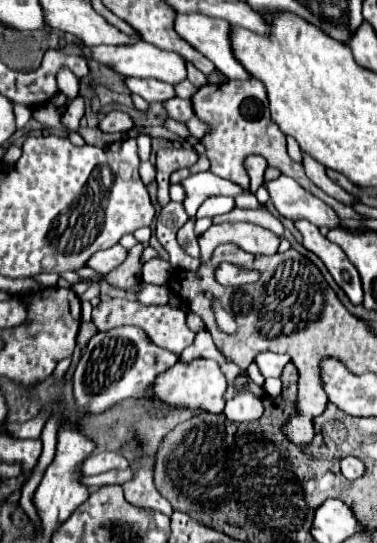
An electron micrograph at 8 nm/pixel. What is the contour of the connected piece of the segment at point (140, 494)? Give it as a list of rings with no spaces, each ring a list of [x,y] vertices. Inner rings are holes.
[[[141,459],[141,461],[133,461],[131,467],[137,471],[135,479],[129,483],[123,483],[125,489],[125,499],[137,507],[145,507],[145,509],[157,509],[165,515],[171,515],[173,509],[169,505],[167,499],[163,499],[159,495],[159,491],[153,485],[153,461],[149,459]]]

